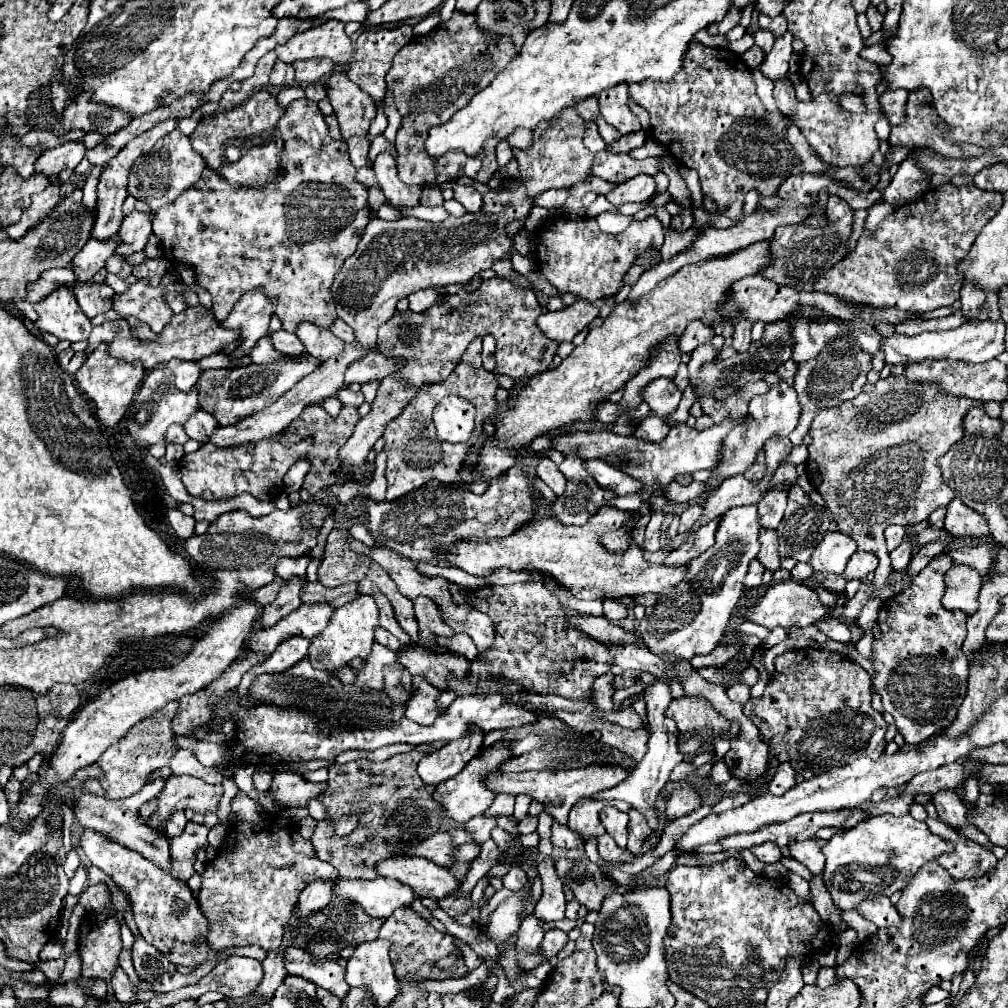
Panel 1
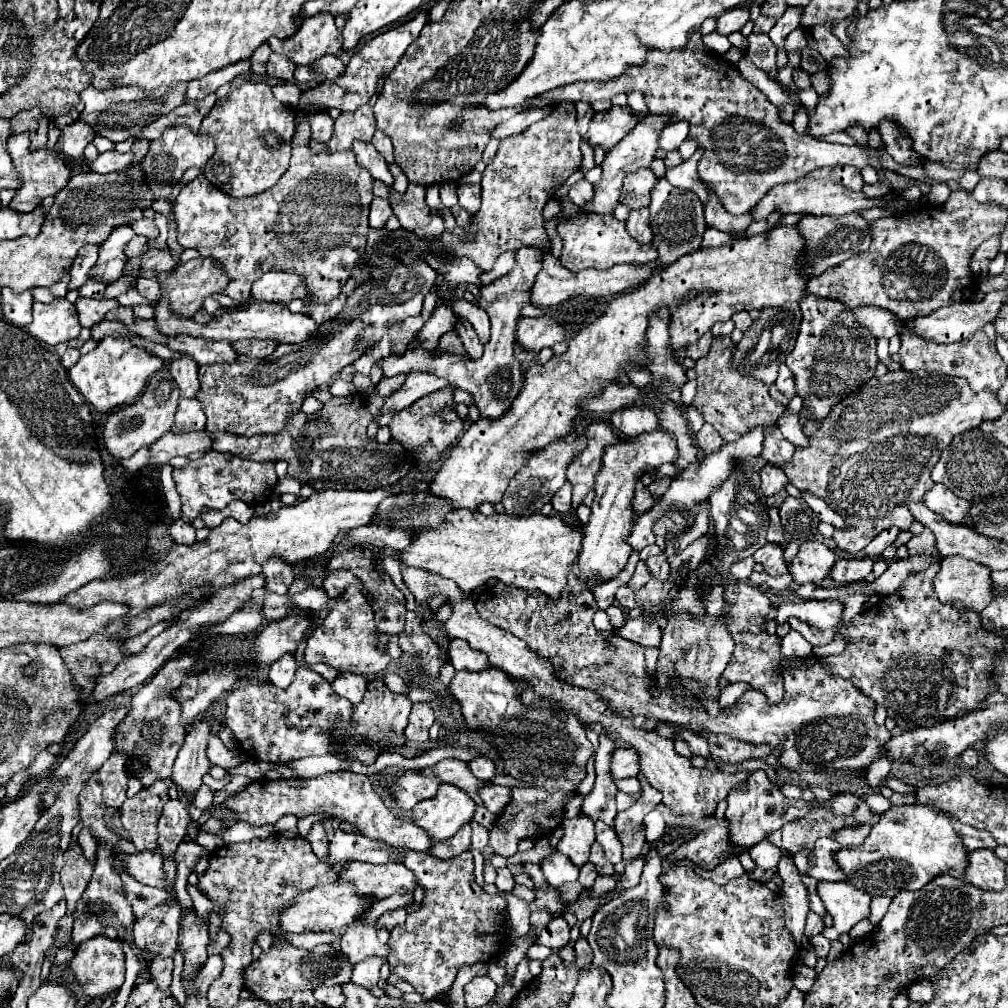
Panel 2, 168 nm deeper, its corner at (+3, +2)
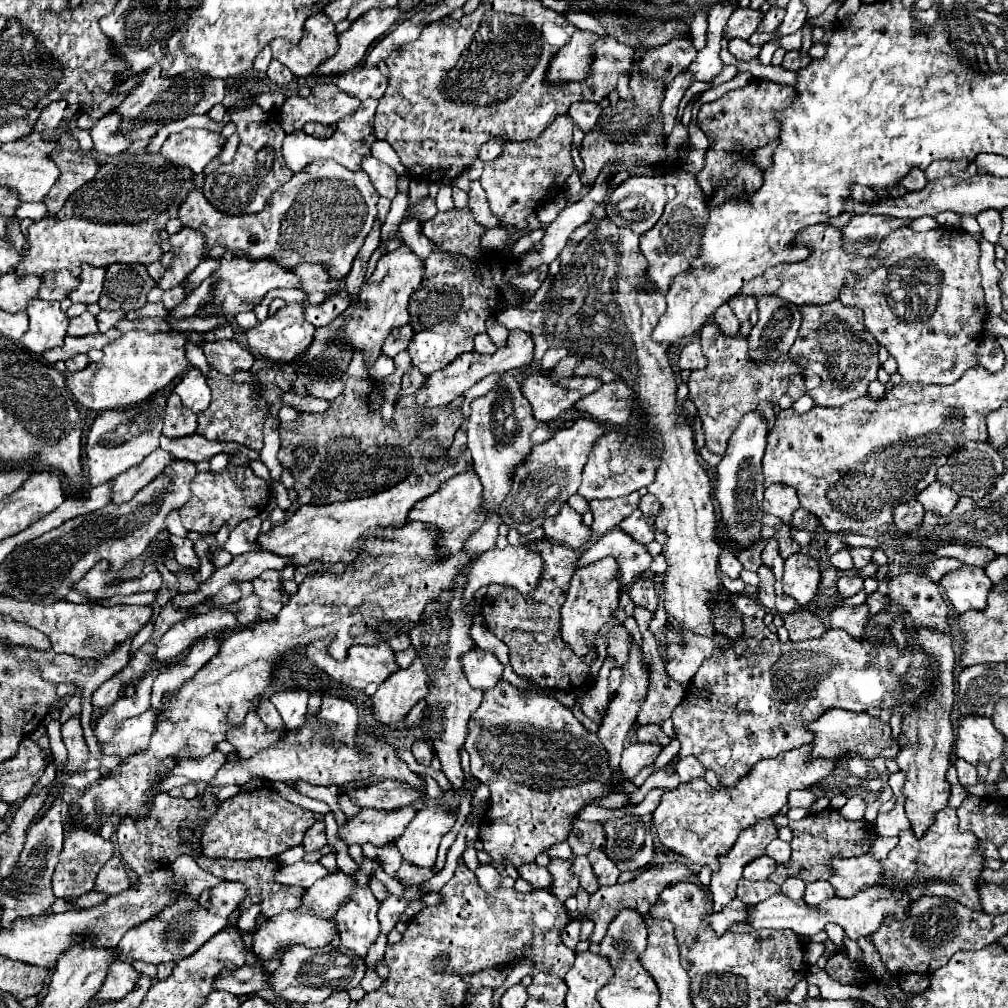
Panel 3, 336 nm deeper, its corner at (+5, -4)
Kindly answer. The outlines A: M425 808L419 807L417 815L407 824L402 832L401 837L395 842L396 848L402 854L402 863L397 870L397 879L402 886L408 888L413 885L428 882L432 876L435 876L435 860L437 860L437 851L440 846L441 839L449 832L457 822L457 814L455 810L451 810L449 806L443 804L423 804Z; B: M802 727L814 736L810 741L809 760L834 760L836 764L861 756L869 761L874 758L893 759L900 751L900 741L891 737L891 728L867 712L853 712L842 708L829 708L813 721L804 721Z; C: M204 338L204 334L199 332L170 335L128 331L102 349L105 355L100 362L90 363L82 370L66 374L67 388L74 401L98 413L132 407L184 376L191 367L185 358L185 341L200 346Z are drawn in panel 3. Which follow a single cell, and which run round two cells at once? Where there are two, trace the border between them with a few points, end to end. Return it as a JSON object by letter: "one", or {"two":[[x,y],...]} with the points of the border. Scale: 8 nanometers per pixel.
{"A":{"two":[[402,859],[418,865],[432,866]]},"B":"one","C":"one"}

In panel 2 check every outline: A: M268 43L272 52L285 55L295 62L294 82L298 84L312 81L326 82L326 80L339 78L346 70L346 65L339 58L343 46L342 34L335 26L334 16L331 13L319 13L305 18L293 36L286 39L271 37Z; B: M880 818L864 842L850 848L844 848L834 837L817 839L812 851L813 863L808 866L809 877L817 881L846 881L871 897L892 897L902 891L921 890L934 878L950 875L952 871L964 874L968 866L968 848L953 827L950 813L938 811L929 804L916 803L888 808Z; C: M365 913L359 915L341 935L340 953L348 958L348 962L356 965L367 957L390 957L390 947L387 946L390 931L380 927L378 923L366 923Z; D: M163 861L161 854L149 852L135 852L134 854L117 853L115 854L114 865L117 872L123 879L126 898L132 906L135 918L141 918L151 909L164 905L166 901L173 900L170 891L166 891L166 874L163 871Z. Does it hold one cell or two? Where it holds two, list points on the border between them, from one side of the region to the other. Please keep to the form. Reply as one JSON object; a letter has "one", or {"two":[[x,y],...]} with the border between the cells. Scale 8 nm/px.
{"A":{"two":[[338,55],[326,54],[308,65],[296,65]]},"B":{"two":[[844,848],[838,849],[832,857],[846,876],[846,881]]},"C":"one","D":{"two":[[115,858],[138,881],[149,886],[162,887],[164,889]]}}

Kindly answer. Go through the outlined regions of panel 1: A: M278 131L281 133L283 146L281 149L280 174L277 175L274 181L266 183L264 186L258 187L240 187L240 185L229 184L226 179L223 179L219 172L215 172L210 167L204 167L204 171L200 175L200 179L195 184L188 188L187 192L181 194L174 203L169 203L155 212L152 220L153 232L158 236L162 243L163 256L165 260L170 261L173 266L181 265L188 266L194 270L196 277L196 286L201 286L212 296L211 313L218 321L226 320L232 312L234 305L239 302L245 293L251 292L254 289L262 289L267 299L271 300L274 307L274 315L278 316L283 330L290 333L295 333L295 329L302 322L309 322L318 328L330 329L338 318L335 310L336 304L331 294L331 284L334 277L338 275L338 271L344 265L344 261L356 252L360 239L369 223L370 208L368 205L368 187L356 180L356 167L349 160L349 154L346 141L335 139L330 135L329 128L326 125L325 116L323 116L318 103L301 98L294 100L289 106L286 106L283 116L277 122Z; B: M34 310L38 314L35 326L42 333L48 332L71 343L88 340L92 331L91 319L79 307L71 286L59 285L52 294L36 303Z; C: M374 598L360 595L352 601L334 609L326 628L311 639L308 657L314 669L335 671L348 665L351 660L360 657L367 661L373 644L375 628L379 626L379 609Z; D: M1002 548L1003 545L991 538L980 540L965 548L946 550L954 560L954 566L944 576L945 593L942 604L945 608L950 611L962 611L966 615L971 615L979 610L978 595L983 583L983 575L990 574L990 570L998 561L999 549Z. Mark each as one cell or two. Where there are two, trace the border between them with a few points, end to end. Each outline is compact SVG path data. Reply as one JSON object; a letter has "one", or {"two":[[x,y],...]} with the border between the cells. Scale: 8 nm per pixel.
{"A":"one","B":"one","C":"one","D":{"two":[[954,563],[962,562],[970,565],[982,575]]}}

